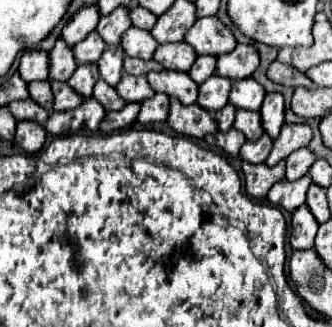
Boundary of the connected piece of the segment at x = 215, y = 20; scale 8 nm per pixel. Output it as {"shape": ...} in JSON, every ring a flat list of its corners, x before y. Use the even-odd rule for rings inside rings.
{"shape":[[218,16,198,18,184,40,196,50,196,54,220,56,236,48,234,34]]}

